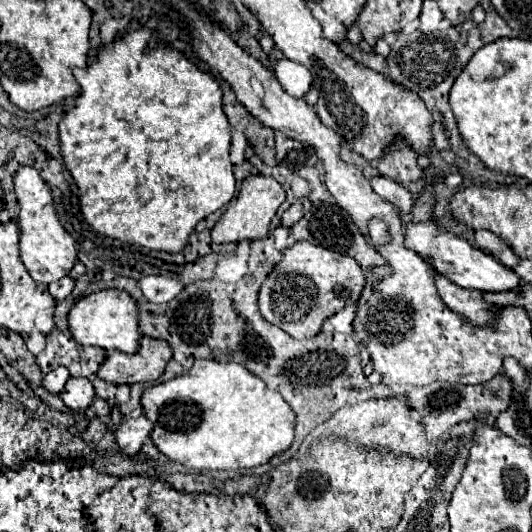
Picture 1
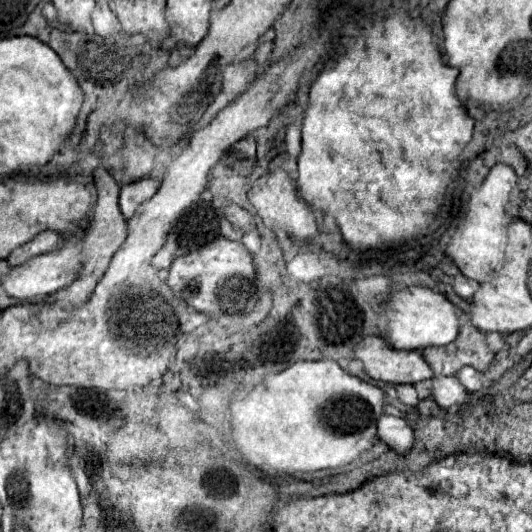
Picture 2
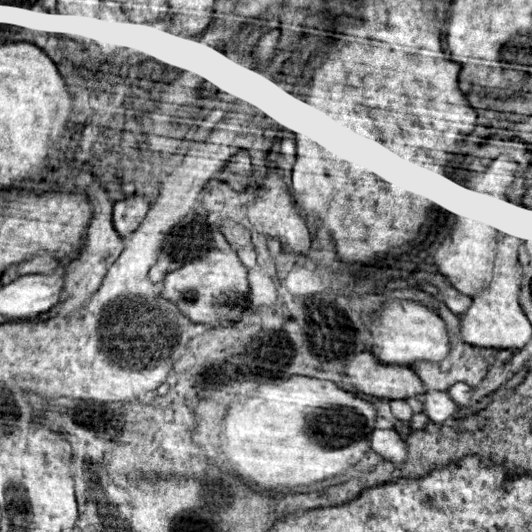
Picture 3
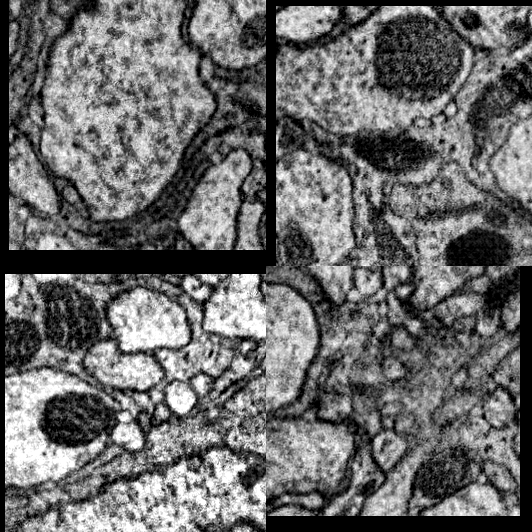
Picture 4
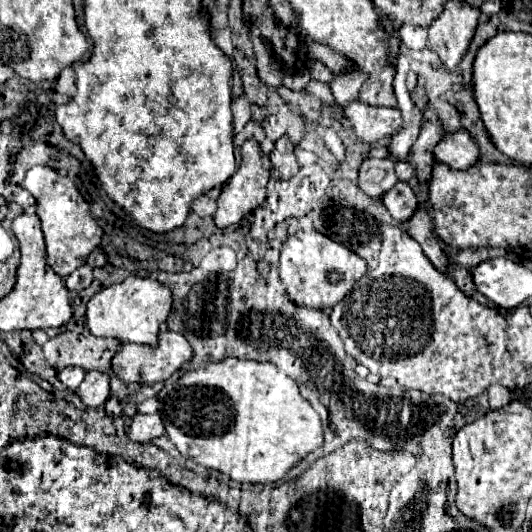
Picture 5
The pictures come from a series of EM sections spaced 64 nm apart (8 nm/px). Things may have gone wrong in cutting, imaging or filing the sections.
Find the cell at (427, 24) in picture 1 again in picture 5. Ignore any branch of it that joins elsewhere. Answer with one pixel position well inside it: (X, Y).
(414, 38)

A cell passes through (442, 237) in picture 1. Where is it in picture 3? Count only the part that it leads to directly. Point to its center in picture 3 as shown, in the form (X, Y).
(29, 296)

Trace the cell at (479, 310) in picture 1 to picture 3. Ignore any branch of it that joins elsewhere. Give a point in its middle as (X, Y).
(85, 275)

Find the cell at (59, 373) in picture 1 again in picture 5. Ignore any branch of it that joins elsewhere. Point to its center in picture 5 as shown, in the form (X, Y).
(70, 378)

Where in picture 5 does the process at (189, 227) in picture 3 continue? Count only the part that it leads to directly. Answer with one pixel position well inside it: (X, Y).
(356, 230)

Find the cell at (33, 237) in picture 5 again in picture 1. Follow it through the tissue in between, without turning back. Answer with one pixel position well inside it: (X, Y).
(23, 306)

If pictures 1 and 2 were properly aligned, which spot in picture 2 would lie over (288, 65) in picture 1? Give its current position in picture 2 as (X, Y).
(243, 65)

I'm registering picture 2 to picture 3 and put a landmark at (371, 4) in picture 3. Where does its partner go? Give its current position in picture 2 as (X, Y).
(368, 12)

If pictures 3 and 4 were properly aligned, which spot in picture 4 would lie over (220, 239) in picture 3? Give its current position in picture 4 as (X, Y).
(479, 475)

